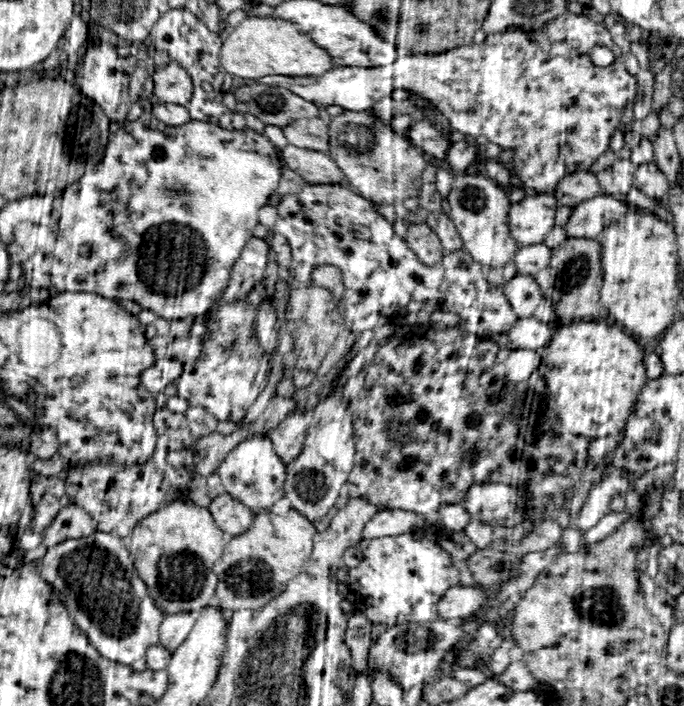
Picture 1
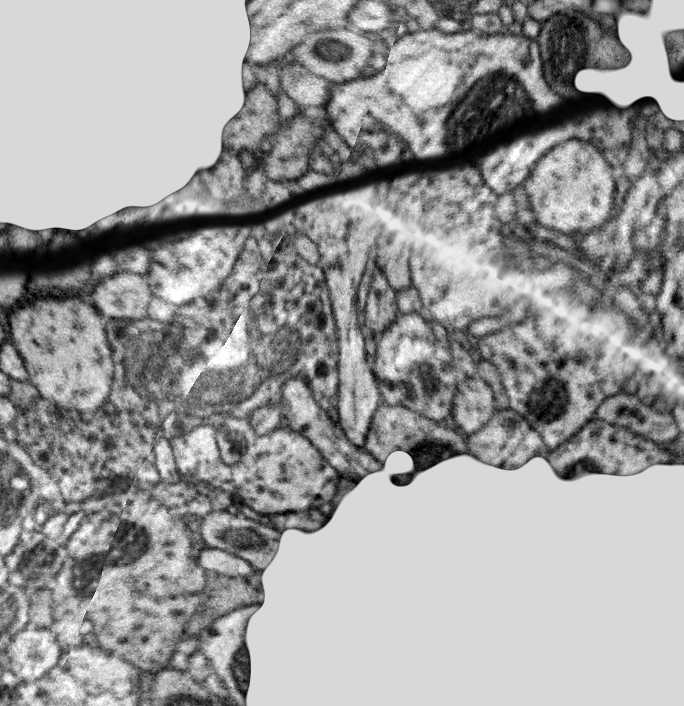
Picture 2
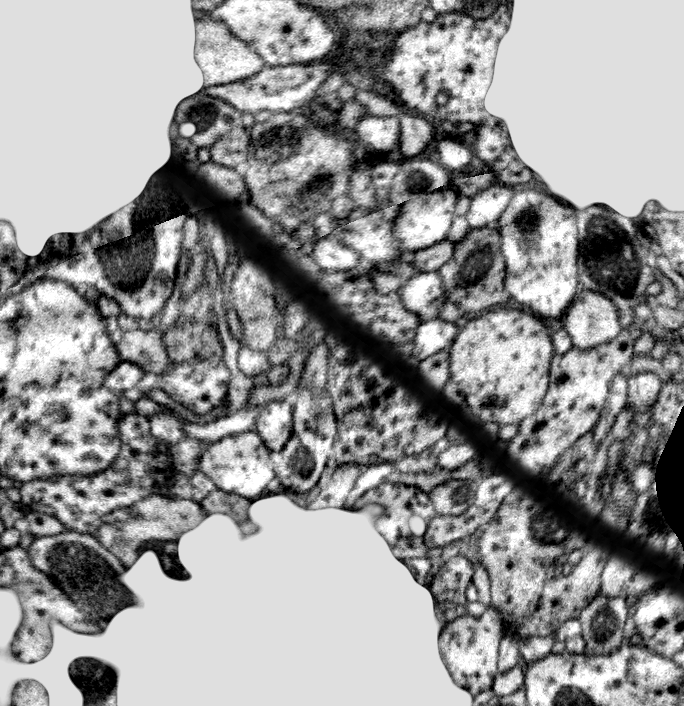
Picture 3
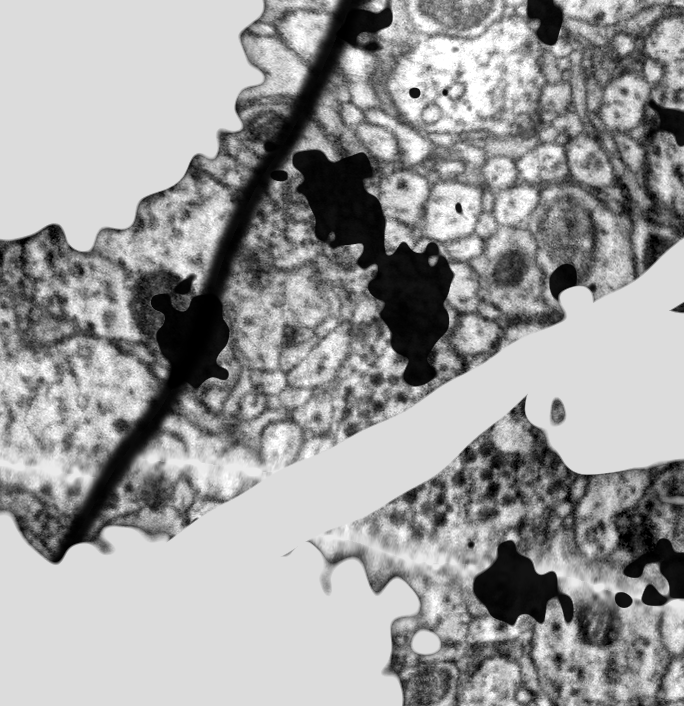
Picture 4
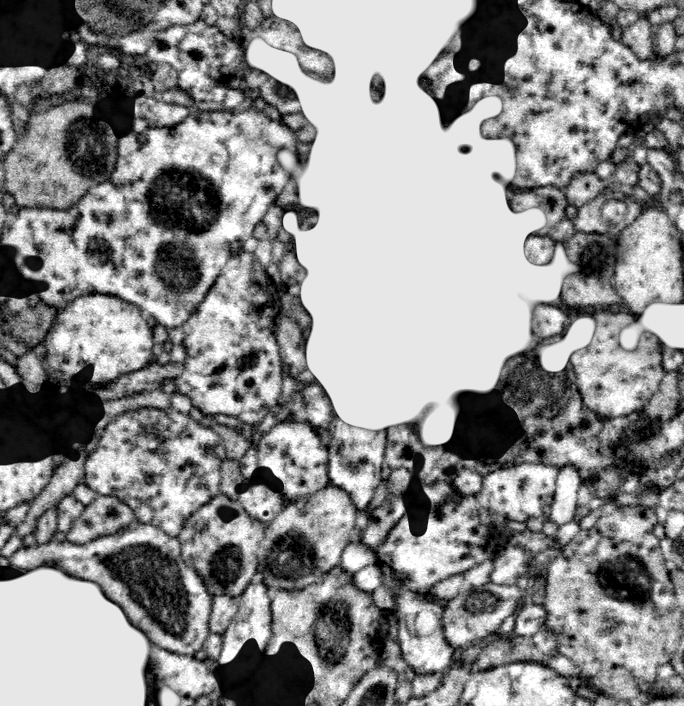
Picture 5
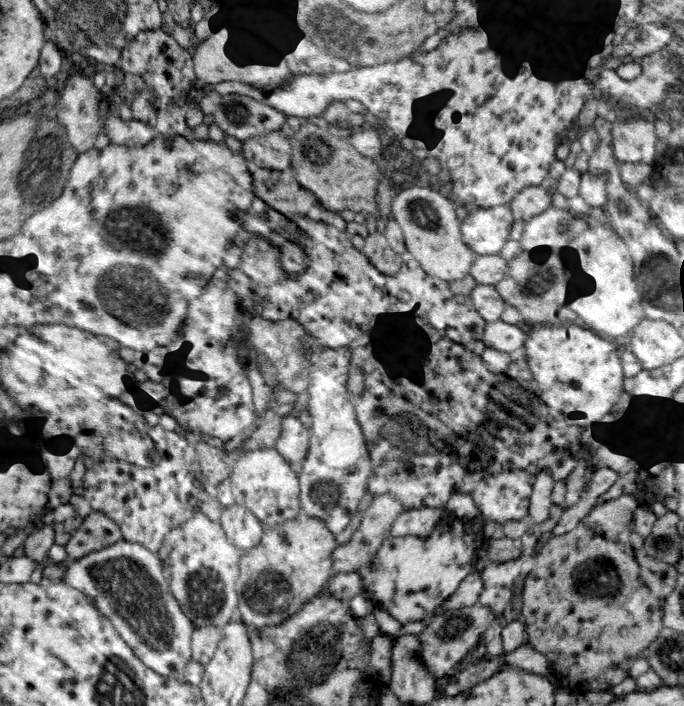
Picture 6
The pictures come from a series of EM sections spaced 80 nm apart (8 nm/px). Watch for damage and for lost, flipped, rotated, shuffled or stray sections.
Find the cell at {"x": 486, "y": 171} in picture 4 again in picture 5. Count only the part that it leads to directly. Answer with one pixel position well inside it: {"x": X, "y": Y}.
{"x": 586, "y": 186}

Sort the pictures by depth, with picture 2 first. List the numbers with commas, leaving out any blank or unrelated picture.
2, 5, 6, 1, 3, 4

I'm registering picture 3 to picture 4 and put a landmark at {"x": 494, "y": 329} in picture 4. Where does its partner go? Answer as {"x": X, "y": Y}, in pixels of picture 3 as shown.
{"x": 447, "y": 332}

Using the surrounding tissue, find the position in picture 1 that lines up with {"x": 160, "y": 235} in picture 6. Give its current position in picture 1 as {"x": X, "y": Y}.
{"x": 200, "y": 198}

